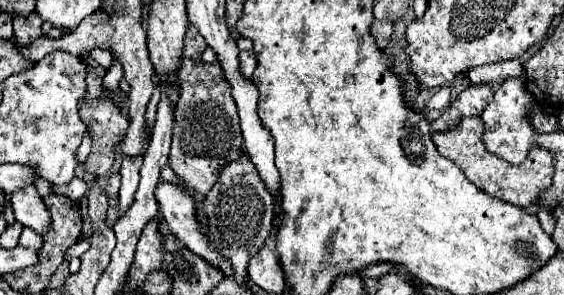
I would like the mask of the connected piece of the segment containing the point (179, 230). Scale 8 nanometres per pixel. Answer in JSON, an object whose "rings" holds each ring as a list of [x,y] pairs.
{"rings":[[[160,182],[156,186],[156,200],[160,204],[160,214],[164,216],[168,230],[178,240],[182,240],[188,250],[192,250],[212,266],[218,266],[222,272],[226,272],[226,276],[234,274],[232,264],[222,258],[216,246],[206,238],[206,234],[200,232],[200,224],[196,220],[196,204],[192,196],[170,182]]]}

